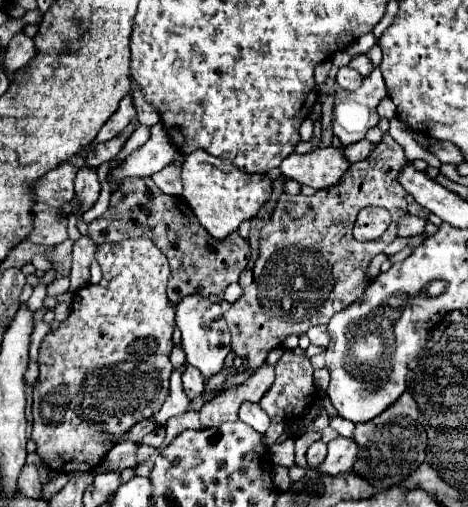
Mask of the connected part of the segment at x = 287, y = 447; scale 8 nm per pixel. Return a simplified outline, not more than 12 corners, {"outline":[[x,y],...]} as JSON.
{"outline":[[294,441],[270,447],[272,461],[294,465]]}

